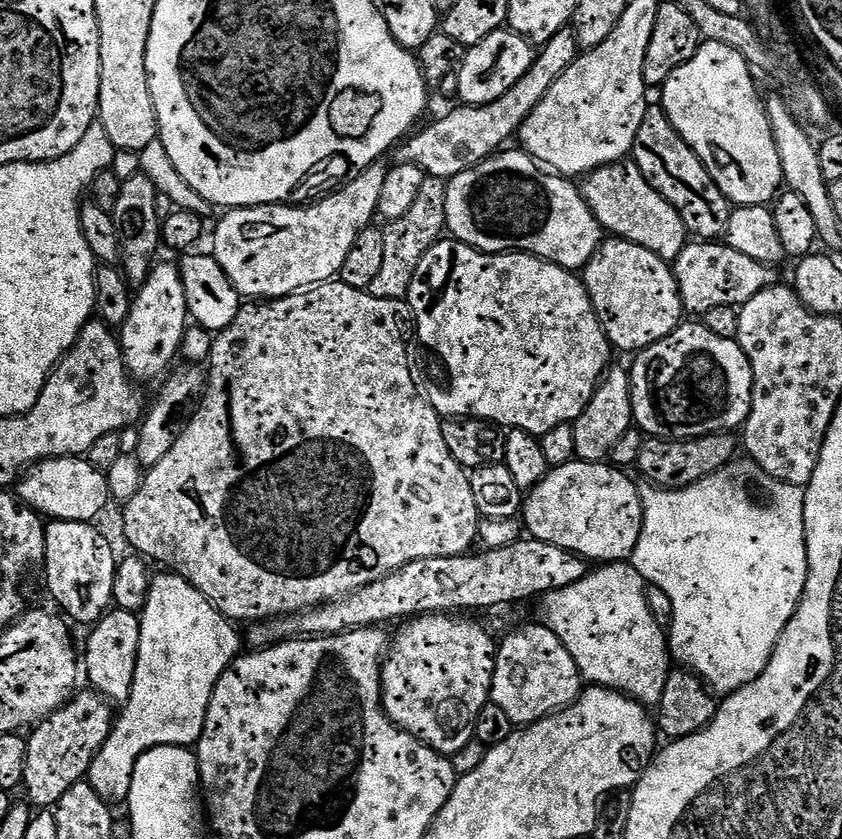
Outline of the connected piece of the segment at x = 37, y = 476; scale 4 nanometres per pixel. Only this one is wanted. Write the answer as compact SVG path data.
M51 456L49 460L38 460L19 480L14 488L15 495L33 512L48 520L92 522L110 504L107 475L99 472L84 456Z

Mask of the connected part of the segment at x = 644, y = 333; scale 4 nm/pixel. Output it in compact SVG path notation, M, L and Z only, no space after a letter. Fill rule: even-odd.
M619 238L605 239L597 248L596 253L589 258L588 263L584 265L582 279L598 322L608 335L608 343L613 349L621 348L624 352L639 354L652 344L666 339L682 323L680 294L669 261L663 260L658 254L654 254L634 242Z

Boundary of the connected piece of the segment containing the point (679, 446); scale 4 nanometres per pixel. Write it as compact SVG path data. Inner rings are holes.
M711 432L708 436L695 436L689 440L673 440L671 438L644 438L640 449L636 452L636 468L645 476L647 483L662 488L684 488L687 484L698 482L712 472L725 467L724 464L732 456L732 451L738 448L738 444L731 440L731 435Z

